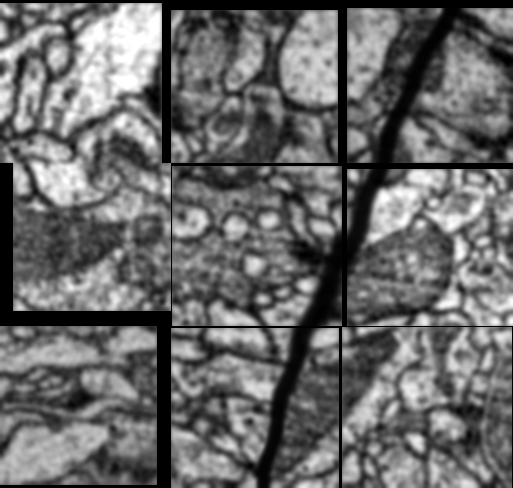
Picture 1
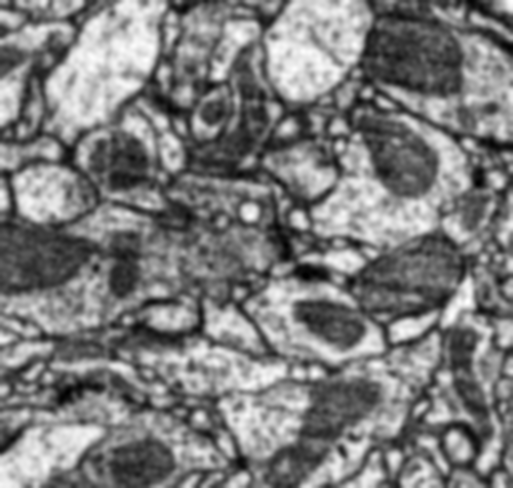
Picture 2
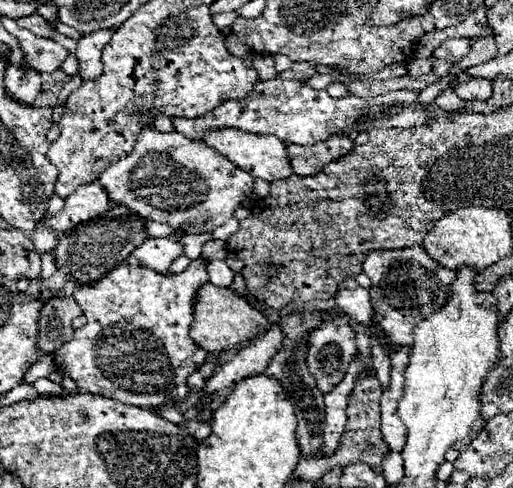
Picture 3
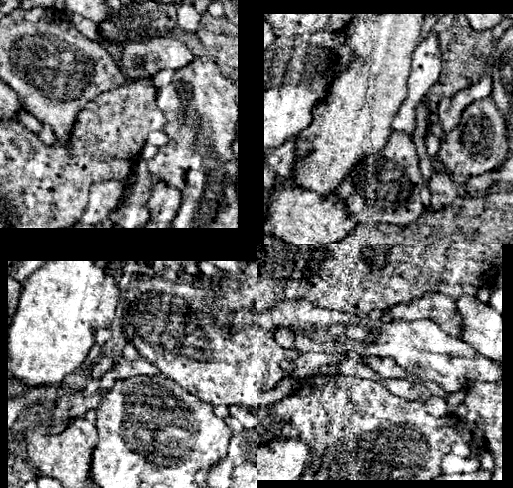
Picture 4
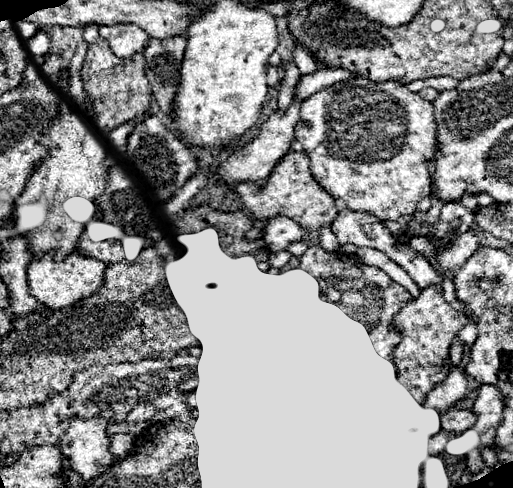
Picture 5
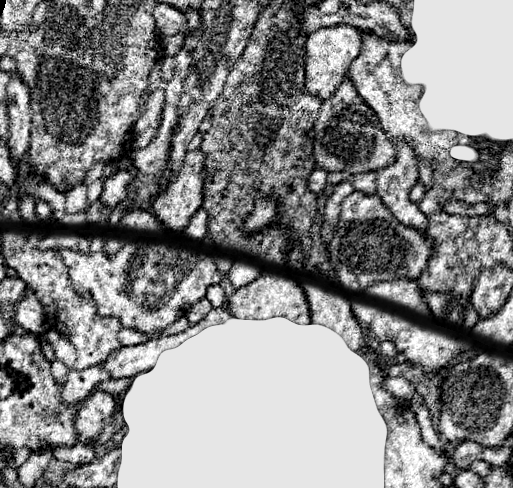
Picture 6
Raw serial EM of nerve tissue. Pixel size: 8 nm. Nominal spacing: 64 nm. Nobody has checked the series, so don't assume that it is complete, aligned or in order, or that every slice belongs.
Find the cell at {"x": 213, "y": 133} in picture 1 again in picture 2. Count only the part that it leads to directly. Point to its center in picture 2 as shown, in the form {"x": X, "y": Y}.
{"x": 207, "y": 120}

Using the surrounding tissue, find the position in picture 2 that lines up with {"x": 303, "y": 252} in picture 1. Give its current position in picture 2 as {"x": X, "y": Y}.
{"x": 280, "y": 240}

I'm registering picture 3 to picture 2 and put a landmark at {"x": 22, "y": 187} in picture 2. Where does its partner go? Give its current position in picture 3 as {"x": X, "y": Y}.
{"x": 498, "y": 243}

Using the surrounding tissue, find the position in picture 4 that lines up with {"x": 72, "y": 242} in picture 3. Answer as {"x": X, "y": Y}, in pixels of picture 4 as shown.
{"x": 160, "y": 29}

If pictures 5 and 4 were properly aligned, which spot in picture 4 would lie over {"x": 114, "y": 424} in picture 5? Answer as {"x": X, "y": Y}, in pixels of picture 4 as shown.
{"x": 289, "y": 358}

